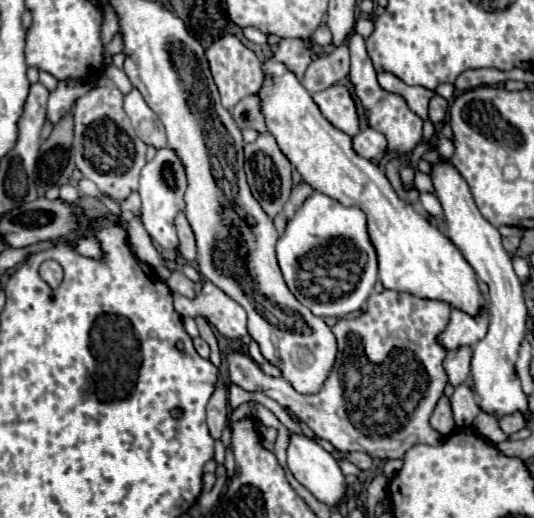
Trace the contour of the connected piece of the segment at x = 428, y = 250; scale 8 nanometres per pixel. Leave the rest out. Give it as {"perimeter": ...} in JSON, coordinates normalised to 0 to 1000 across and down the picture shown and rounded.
{"perimeter":[[[493,118],[493,141],[496,141],[496,160],[485,176],[489,199],[493,199],[493,222],[504,245],[504,257],[519,268],[522,288],[534,295],[534,303],[545,311],[545,319],[564,334],[567,349],[582,357],[590,369],[635,388],[646,400],[672,400],[687,415],[687,446],[691,461],[706,485],[706,508],[710,508],[710,539],[717,542],[721,558],[736,562],[758,562],[788,577],[811,577],[811,581],[830,581],[882,612],[893,612],[901,597],[912,593],[912,577],[897,558],[893,535],[886,515],[875,508],[867,488],[845,469],[841,458],[833,458],[818,434],[811,434],[796,415],[781,411],[773,396],[762,388],[751,388],[743,373],[736,369],[732,353],[725,349],[721,334],[713,330],[710,319],[695,315],[691,307],[672,303],[661,292],[657,264],[646,261],[642,253],[627,249],[597,214],[575,172],[567,172],[564,156],[530,125],[519,118]]]}

